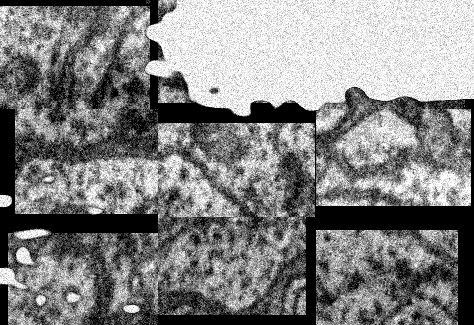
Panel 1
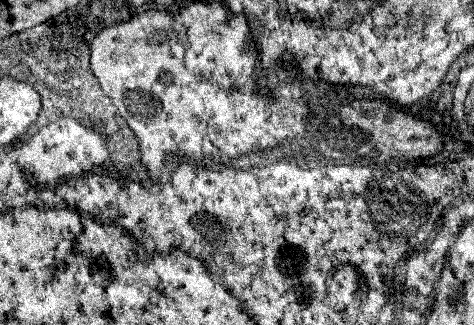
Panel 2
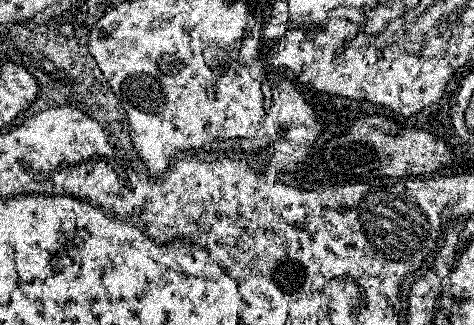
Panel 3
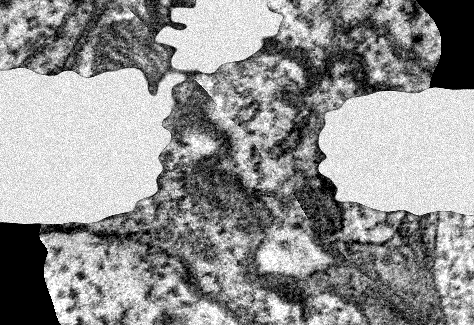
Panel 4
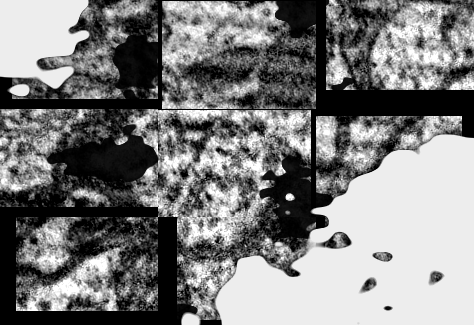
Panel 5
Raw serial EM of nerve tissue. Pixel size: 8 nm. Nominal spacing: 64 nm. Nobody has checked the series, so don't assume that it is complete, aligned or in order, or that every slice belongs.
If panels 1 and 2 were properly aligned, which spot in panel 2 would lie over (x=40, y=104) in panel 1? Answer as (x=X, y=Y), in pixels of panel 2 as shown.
(x=365, y=315)

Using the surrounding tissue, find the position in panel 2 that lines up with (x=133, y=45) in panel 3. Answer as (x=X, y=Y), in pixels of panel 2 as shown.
(x=131, y=60)

